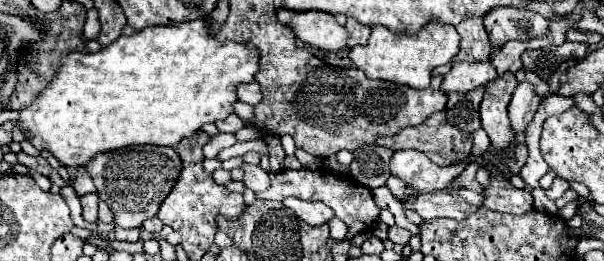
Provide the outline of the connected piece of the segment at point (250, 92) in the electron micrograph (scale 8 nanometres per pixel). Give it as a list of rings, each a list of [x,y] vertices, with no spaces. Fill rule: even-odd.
[[[251,83],[251,85],[239,85],[239,99],[243,103],[249,103],[249,105],[257,105],[261,103],[261,91],[259,91],[259,83]]]

